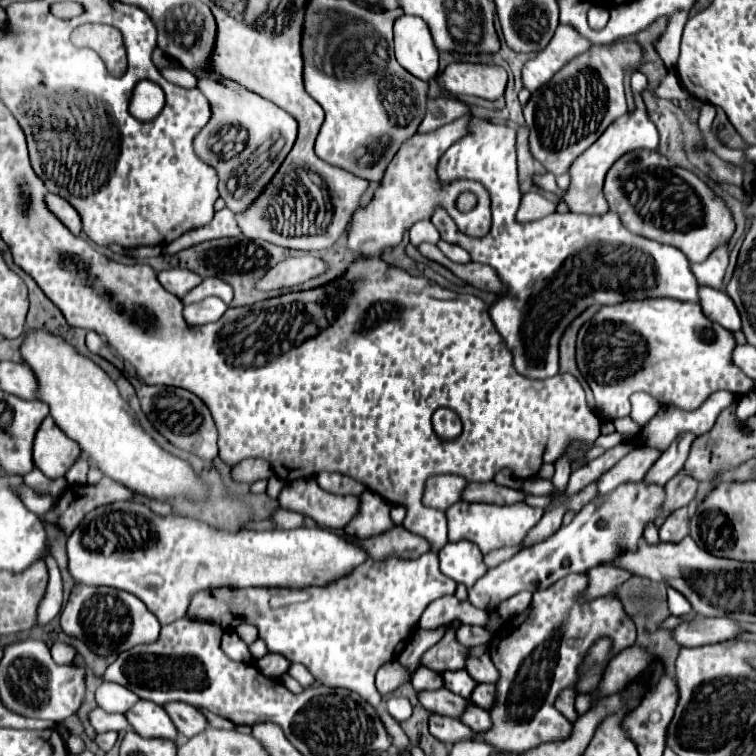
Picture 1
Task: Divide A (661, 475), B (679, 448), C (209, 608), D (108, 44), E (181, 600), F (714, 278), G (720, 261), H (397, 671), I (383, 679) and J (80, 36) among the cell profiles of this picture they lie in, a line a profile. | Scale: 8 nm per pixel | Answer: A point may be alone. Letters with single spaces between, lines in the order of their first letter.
A B
C
D J
E
F G
H I

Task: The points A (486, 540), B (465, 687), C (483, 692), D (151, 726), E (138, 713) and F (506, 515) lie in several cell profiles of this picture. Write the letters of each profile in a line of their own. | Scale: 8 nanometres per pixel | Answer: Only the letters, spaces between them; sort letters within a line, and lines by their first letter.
A F
B
C
D E

